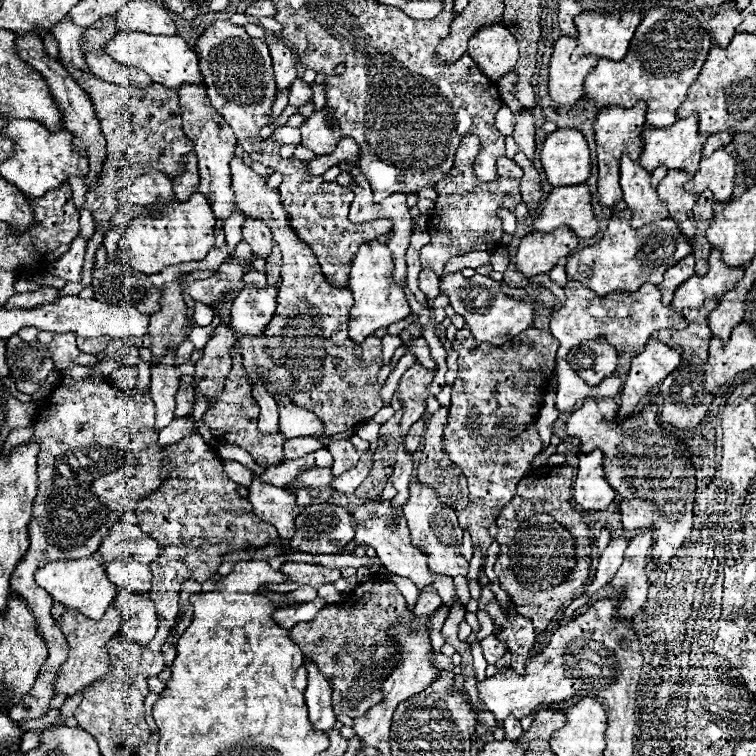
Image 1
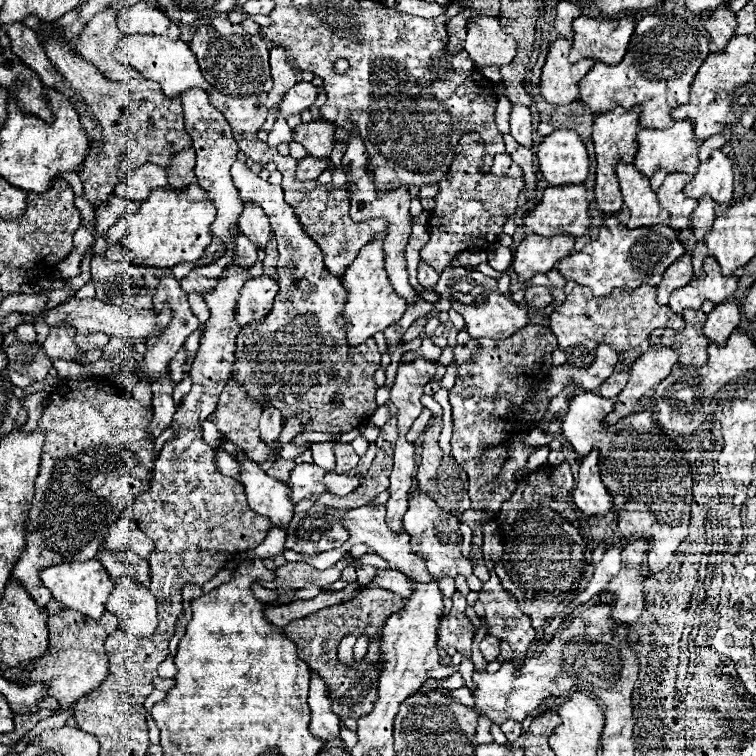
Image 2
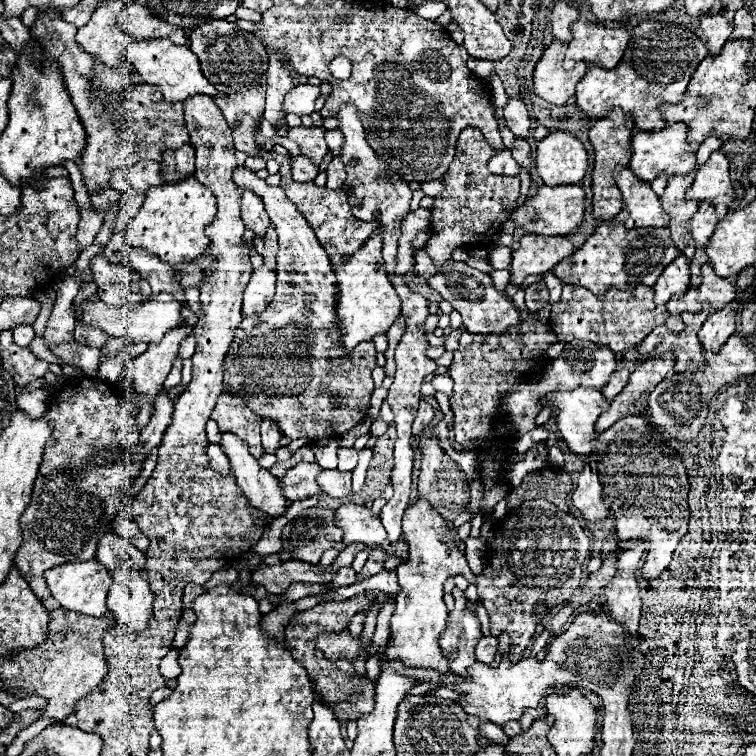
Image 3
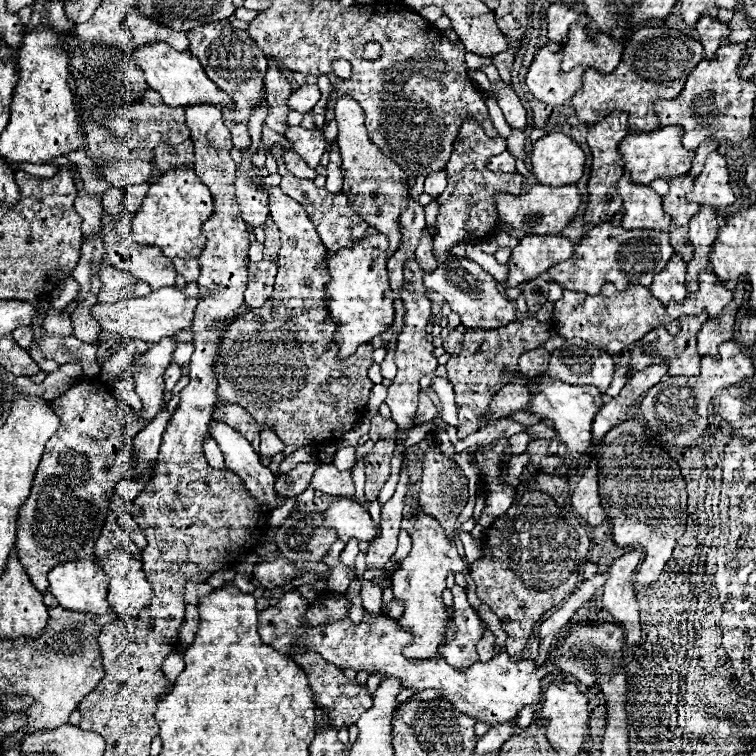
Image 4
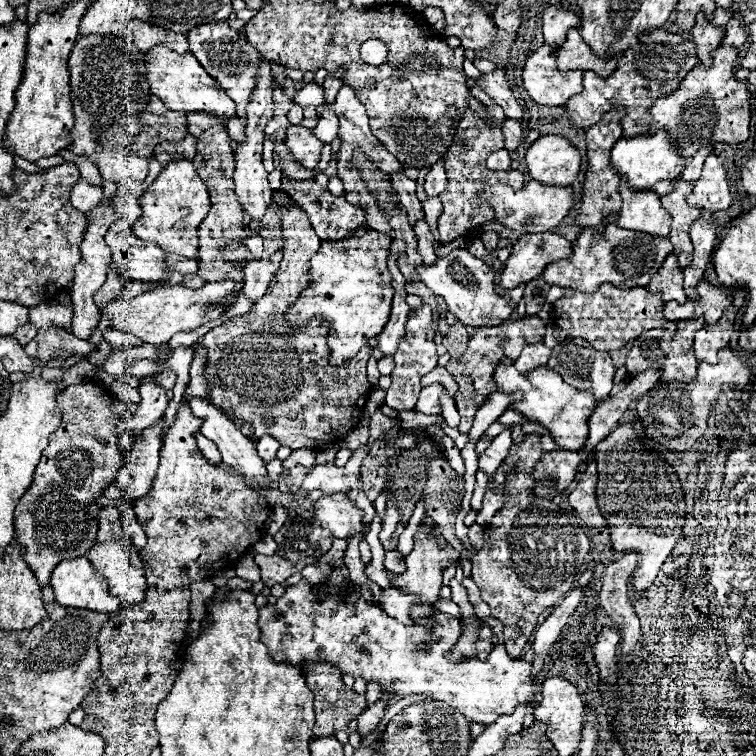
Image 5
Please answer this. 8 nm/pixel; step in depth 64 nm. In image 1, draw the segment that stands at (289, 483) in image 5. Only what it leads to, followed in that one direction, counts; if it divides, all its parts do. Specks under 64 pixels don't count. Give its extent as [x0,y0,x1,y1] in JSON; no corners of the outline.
[296,468,336,506]

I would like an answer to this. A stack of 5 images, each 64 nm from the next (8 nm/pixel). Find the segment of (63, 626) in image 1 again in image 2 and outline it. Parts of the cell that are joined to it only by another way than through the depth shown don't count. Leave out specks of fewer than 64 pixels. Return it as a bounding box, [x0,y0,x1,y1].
[28,610,118,712]

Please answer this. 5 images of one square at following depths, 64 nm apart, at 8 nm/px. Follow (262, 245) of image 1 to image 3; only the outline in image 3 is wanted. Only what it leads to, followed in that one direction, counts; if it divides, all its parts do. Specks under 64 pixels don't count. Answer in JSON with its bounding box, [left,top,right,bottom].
[242,192,270,238]

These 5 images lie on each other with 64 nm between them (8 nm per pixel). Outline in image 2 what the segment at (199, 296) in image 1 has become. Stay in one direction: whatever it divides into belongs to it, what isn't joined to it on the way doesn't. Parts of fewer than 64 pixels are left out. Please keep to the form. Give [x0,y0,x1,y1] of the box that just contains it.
[180,272,216,296]

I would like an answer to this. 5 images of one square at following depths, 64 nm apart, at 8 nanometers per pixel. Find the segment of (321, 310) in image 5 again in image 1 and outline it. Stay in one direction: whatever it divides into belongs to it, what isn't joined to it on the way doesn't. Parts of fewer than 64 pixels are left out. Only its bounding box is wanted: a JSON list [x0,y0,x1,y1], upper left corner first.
[348,240,410,344]

